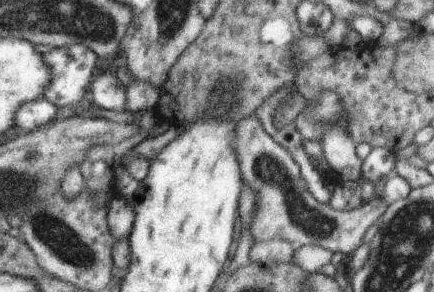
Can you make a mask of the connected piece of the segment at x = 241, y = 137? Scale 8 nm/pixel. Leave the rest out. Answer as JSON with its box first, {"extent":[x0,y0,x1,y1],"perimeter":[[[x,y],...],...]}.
{"extent":[234,115,389,255],"perimeter":[[[249,115],[239,122],[234,147],[244,184],[256,194],[249,227],[253,245],[279,239],[295,247],[319,245],[330,251],[339,250],[353,255],[361,246],[367,229],[375,224],[389,207],[382,201],[383,182],[378,181],[374,184],[372,199],[363,207],[341,211],[315,200],[301,176],[299,165],[293,160],[288,149],[277,144],[265,132],[261,121],[255,115]]]}

